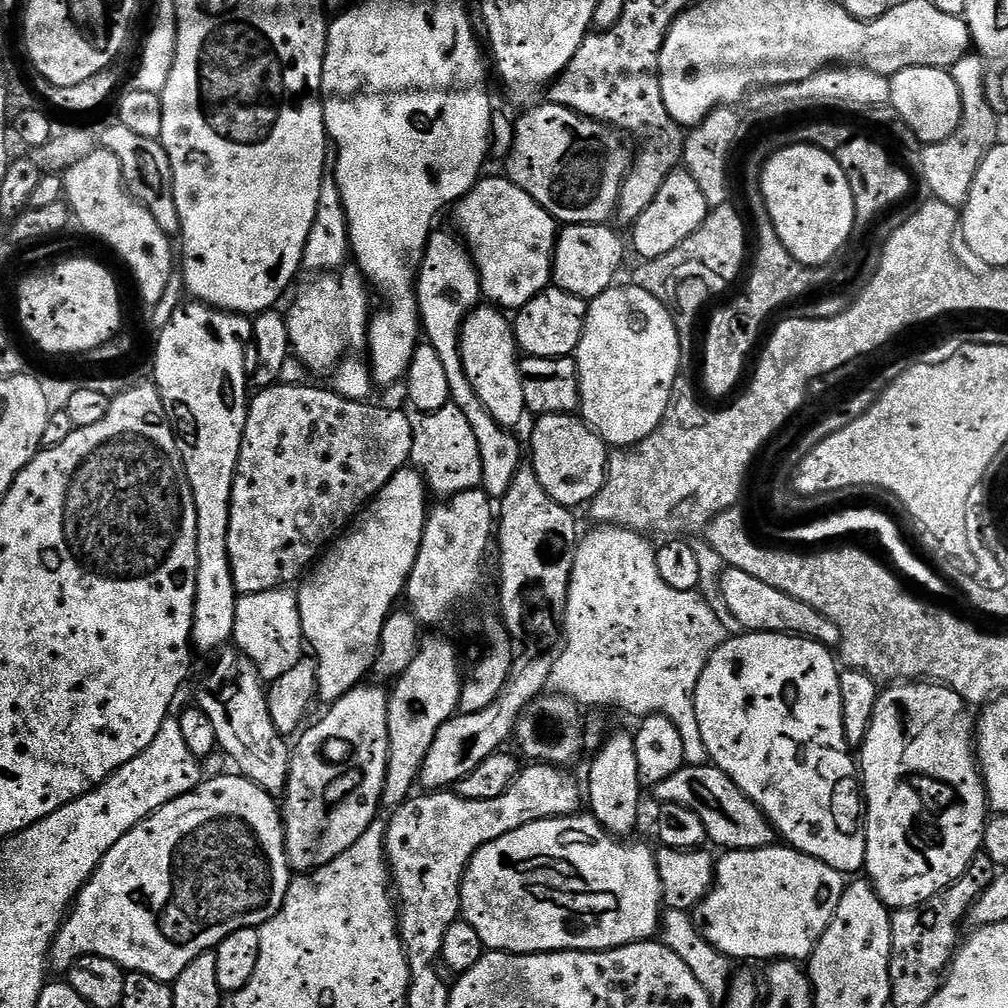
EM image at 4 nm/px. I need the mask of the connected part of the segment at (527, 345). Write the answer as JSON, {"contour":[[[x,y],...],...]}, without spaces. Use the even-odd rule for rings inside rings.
{"contour":[[[549,286],[539,292],[514,316],[516,342],[521,353],[542,358],[572,356],[584,333],[584,320],[588,316],[588,304],[574,294],[566,294],[561,288]]]}

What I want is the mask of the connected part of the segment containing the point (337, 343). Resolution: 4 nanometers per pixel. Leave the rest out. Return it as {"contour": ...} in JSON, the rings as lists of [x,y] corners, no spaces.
{"contour":[[[345,266],[335,272],[317,275],[286,308],[286,319],[292,343],[290,352],[309,373],[331,373],[349,354],[368,343],[372,304],[368,301],[369,285],[360,269]]]}

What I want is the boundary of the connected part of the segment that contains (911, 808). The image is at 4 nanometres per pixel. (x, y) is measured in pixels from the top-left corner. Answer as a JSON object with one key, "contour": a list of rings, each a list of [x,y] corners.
{"contour":[[[896,682],[879,693],[876,697],[874,714],[870,722],[870,730],[864,743],[858,748],[858,772],[862,777],[862,800],[866,805],[866,823],[864,837],[866,838],[866,858],[863,871],[872,888],[878,894],[880,901],[890,910],[902,908],[917,908],[930,898],[937,896],[945,888],[951,888],[955,880],[964,875],[972,865],[972,860],[981,851],[984,842],[984,826],[990,816],[988,793],[984,791],[984,777],[980,774],[980,766],[976,759],[974,747],[974,728],[968,724],[969,705],[953,688],[939,682]]]}

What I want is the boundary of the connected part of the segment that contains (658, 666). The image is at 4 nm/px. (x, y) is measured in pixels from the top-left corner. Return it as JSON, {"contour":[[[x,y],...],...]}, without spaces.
{"contour":[[[596,526],[588,537],[576,545],[576,557],[568,583],[568,601],[564,607],[562,640],[568,645],[559,649],[556,665],[548,679],[553,693],[568,696],[581,706],[613,704],[635,718],[665,716],[678,726],[682,734],[684,763],[709,763],[702,730],[698,730],[698,714],[694,710],[694,694],[706,662],[726,639],[720,616],[700,597],[699,591],[674,590],[662,582],[658,574],[656,548],[647,535],[628,528]]]}

